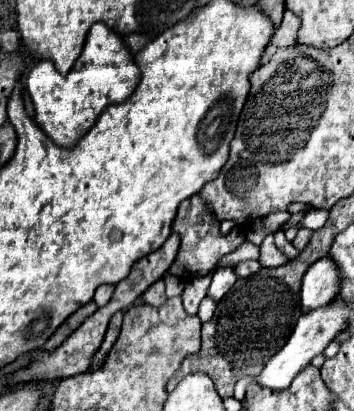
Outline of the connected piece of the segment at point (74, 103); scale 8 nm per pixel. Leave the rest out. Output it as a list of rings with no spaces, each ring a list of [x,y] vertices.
[[[94,24],[86,36],[82,54],[66,76],[56,70],[52,60],[40,60],[26,76],[26,90],[30,92],[34,104],[36,124],[56,144],[64,144],[70,148],[96,122],[104,108],[128,100],[138,84],[138,78],[140,72],[122,38],[112,30],[108,32],[104,24]]]

